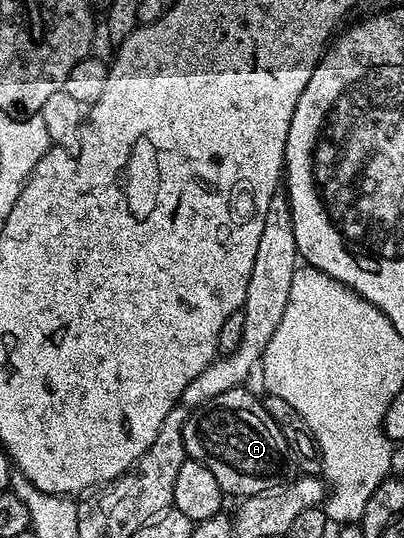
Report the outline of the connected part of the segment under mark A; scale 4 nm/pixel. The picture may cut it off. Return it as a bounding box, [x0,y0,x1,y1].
[183,386,296,497]

